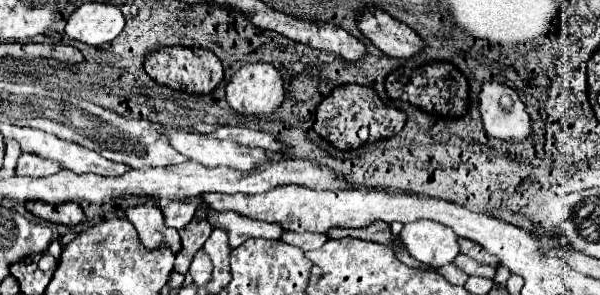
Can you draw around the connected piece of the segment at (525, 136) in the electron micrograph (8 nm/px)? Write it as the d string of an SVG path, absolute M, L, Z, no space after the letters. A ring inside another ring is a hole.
M484 83L480 93L480 115L490 137L524 143L532 137L532 121L526 105L514 89L500 83Z

